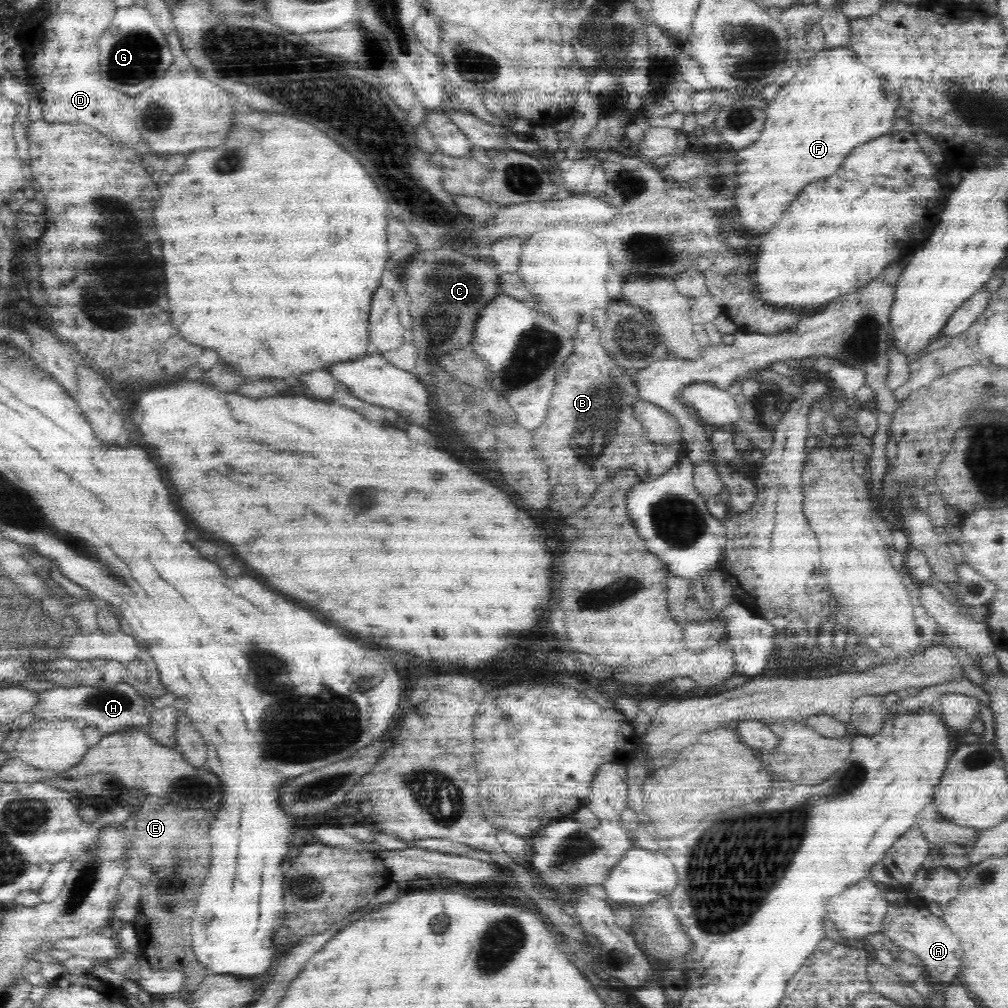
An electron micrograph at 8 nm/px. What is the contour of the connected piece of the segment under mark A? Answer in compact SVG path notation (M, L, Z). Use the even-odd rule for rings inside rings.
M892 896L890 900L879 937L892 942L897 949L915 952L918 956L917 962L924 967L930 983L952 983L965 966L964 951L958 937L942 918L936 918L930 912L918 910L914 906L900 908L900 902L892 900Z

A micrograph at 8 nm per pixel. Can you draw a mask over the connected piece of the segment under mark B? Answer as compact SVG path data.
M600 316L589 317L583 319L573 330L574 352L567 357L555 376L554 392L549 402L546 422L540 430L532 431L534 446L546 458L546 464L550 468L550 484L552 484L550 508L556 512L564 512L562 516L568 516L574 510L586 506L588 500L592 500L596 488L622 469L634 471L644 482L666 474L686 456L682 441L656 444L649 440L645 428L634 419L632 406L637 401L636 385L630 381L632 374L618 367L618 363L602 349L599 341L601 324Z

